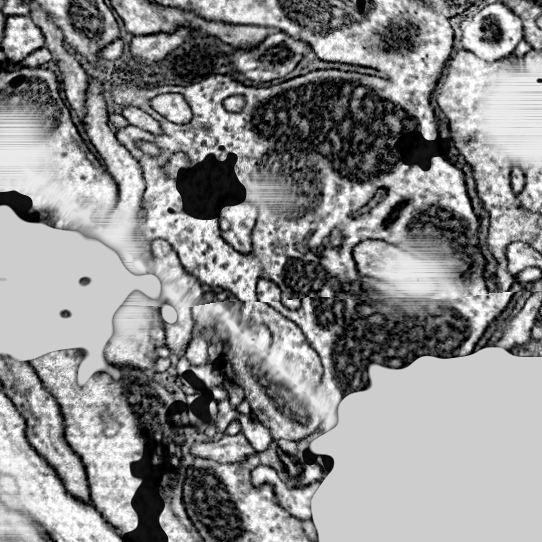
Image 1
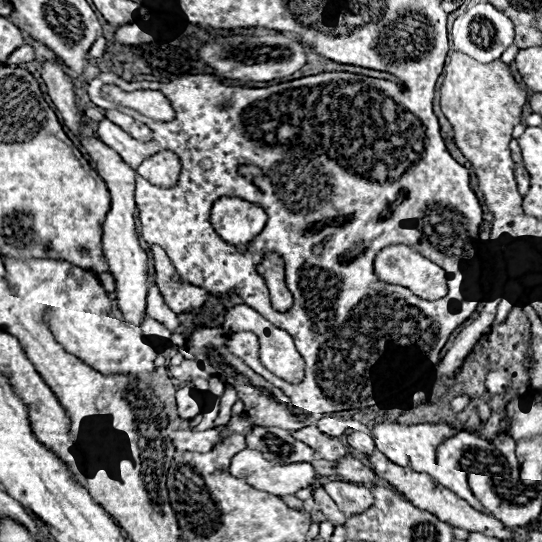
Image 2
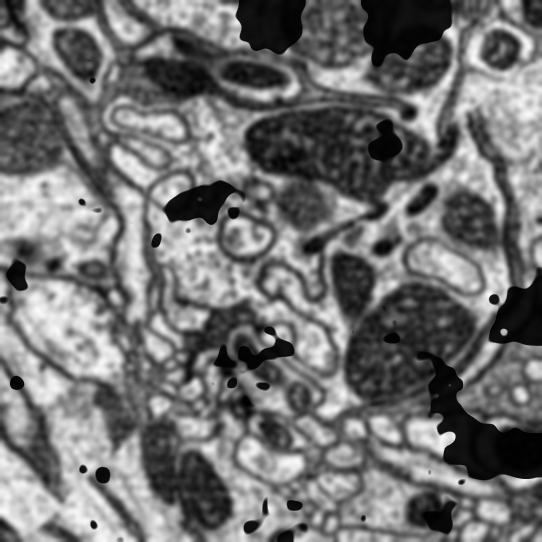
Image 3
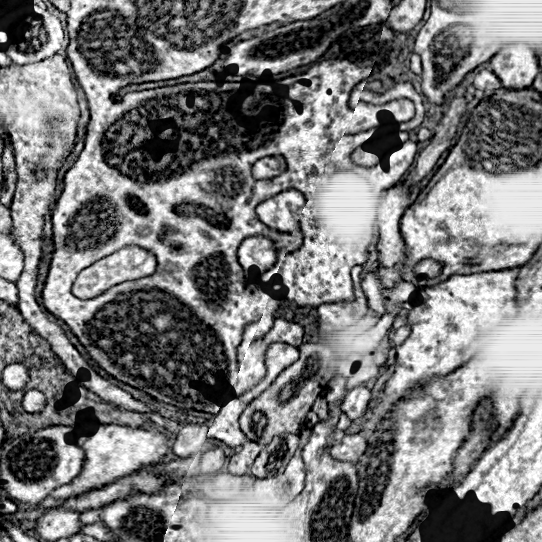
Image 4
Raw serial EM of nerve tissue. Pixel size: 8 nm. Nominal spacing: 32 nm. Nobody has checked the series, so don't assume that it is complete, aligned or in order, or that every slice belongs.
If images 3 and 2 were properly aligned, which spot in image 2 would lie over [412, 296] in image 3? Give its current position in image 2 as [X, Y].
[376, 306]

